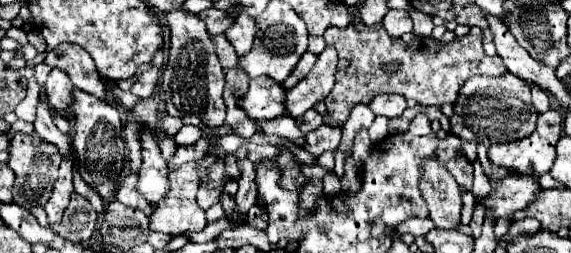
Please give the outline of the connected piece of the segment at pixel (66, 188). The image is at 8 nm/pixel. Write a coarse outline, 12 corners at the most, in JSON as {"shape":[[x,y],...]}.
{"shape":[[63,157],[59,177],[45,205],[51,225],[75,191],[73,157]]}

